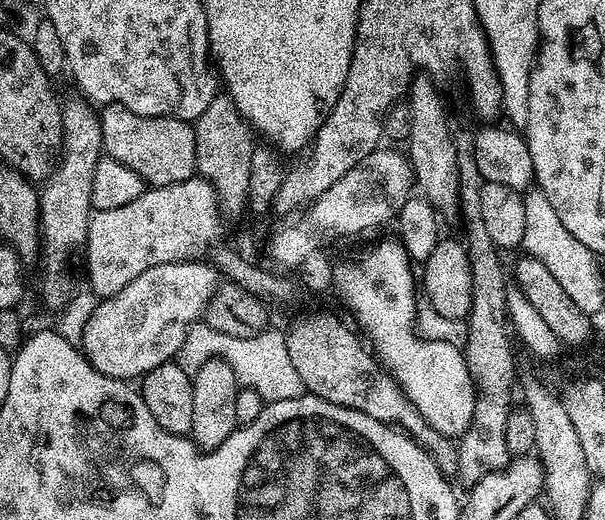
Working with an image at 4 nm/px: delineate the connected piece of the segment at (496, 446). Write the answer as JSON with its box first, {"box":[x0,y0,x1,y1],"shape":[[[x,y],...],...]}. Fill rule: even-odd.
{"box":[457,188,515,488],"shape":[[[480,188],[458,190],[459,213],[466,226],[464,241],[469,252],[469,263],[472,264],[472,308],[466,319],[466,337],[464,353],[466,367],[474,381],[474,415],[470,427],[457,439],[459,456],[457,481],[462,481],[466,488],[484,480],[492,472],[502,470],[511,461],[508,443],[504,440],[504,428],[508,428],[508,412],[512,408],[510,397],[515,397],[514,354],[510,351],[512,334],[506,323],[506,292],[508,276],[504,274],[499,251],[491,240],[481,215]],[[466,194],[470,194],[470,206],[466,206]],[[466,345],[466,346],[465,346]]]}

